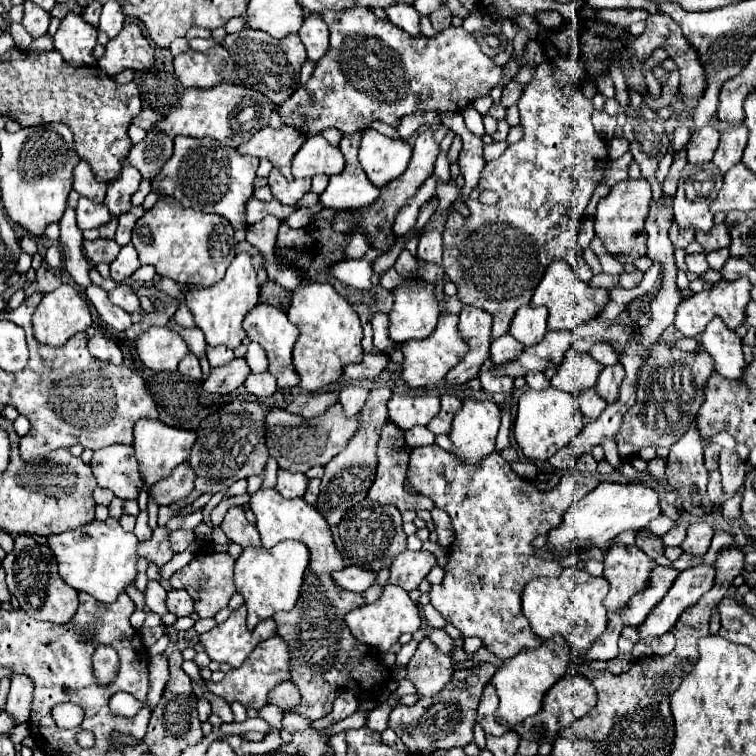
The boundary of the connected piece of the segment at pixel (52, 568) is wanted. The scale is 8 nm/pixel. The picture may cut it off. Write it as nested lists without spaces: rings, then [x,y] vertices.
[[[17,534],[13,540],[15,540],[15,546],[3,558],[1,566],[5,568],[7,586],[11,594],[19,600],[21,610],[39,620],[49,620],[55,624],[69,622],[77,610],[77,602],[79,602],[77,590],[67,586],[59,576],[57,572],[59,566],[55,562],[55,556],[51,554],[51,548],[47,548],[47,544],[39,544],[29,534]]]

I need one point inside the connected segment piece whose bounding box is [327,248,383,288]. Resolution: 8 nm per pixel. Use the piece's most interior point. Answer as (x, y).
(358, 273)

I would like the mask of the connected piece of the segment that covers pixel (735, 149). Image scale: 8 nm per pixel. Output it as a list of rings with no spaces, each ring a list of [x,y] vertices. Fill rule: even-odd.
[[[717,122],[717,128],[721,132],[721,142],[719,142],[719,148],[715,150],[713,162],[721,172],[727,172],[733,164],[737,164],[741,160],[749,130],[743,122],[739,126],[729,126],[727,122]]]

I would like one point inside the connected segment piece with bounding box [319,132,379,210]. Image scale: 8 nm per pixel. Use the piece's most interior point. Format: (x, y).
(350, 189)

